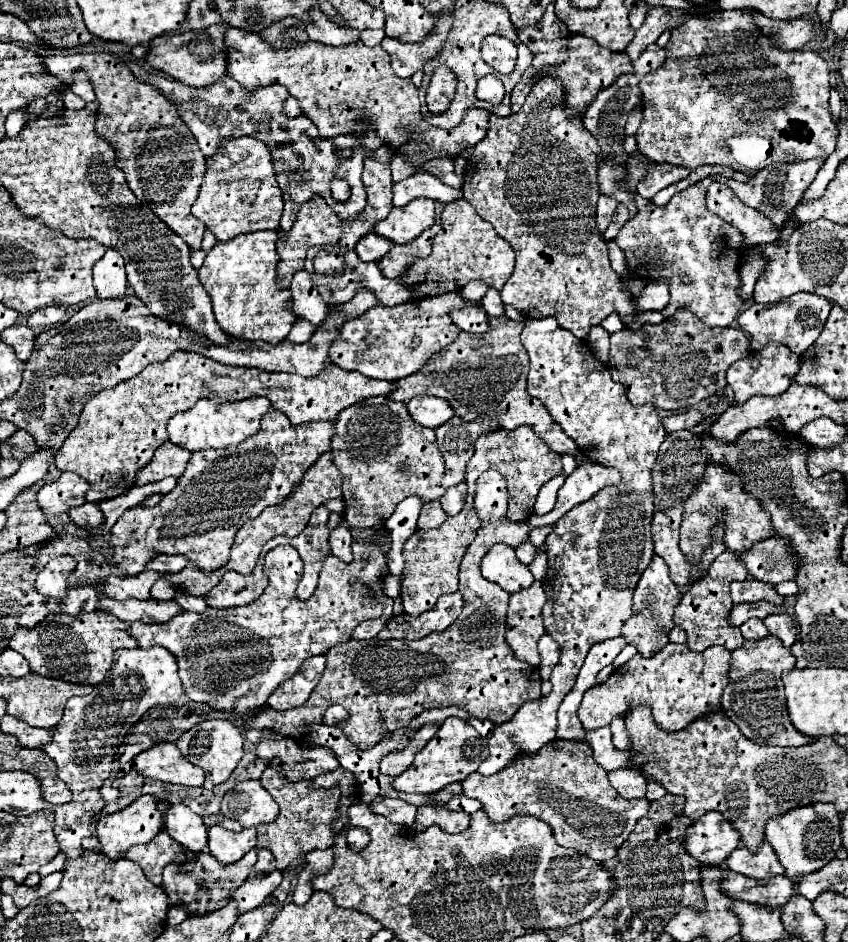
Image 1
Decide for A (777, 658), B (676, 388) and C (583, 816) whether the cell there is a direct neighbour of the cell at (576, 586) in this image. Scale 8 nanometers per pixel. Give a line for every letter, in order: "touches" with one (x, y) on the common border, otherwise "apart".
A: apart
B: touches (625, 390)
C: touches (517, 757)

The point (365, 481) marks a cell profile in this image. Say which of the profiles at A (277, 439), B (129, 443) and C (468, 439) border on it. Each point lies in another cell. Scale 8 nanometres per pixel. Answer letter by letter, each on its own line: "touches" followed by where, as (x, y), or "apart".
A: touches (332, 435)
B: touches (359, 402)
C: touches (442, 458)

